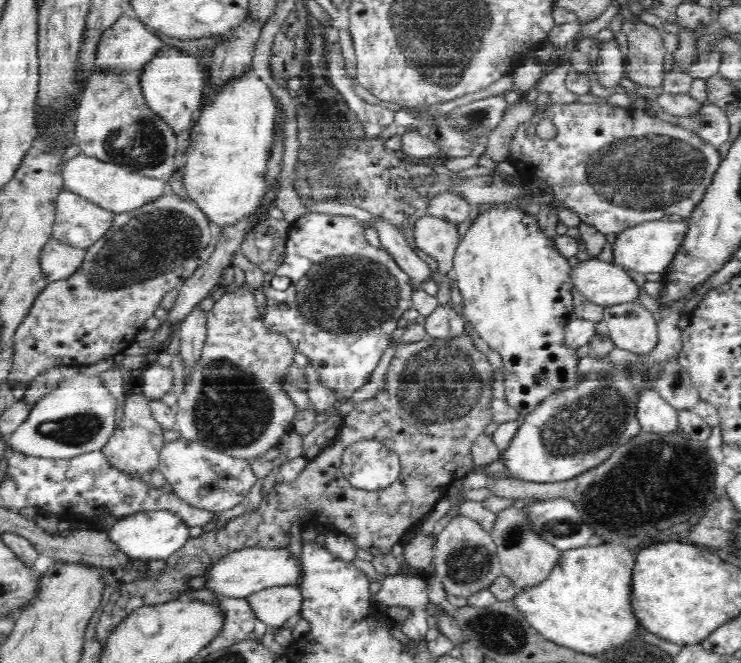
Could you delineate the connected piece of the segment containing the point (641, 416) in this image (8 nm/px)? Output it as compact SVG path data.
M654 388L639 400L638 420L644 433L670 435L680 432L679 410L661 397Z

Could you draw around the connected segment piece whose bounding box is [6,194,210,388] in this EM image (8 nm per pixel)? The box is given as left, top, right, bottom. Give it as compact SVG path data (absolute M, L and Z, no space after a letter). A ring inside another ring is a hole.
M160 195L154 200L142 204L138 208L124 212L115 212L112 226L105 232L102 238L99 238L85 250L84 260L81 261L80 266L76 268L76 272L72 272L70 276L66 276L60 280L48 281L44 288L40 290L37 298L33 301L32 307L29 309L28 314L20 323L13 336L12 345L14 347L14 360L11 368L11 373L7 376L6 381L13 388L15 385L26 385L34 376L50 370L52 367L57 366L81 366L89 365L98 362L104 358L114 356L123 352L130 344L134 344L137 340L137 334L142 332L140 327L143 327L144 322L153 315L154 311L159 308L164 296L178 284L184 284L187 278L194 275L198 270L196 260L201 257L202 251L210 244L210 224L208 217L202 212L192 199L184 198L178 195Z

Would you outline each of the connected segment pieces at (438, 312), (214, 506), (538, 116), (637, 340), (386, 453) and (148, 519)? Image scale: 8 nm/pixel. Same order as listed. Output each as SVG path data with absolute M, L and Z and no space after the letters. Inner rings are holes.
M440 304L434 312L426 317L425 328L430 336L458 336L464 332L466 321L462 313L454 310L452 304Z
M182 438L170 441L161 450L157 468L173 486L176 495L196 508L220 514L238 506L250 494L250 488L260 480L247 460L210 450Z
M556 104L548 107L545 110L540 110L538 113L532 115L532 118L525 120L516 129L512 144L510 145L510 155L508 157L509 162L516 168L518 172L518 178L520 181L526 183L528 179L534 179L536 177L545 179L549 186L555 193L555 202L567 209L572 209L579 214L581 222L587 222L592 226L595 226L602 234L617 234L619 235L623 230L640 224L648 220L658 220L661 218L668 218L671 214L679 214L680 216L687 218L690 216L696 205L704 198L706 189L712 182L714 175L718 171L718 168L722 165L722 156L718 147L711 142L704 140L703 136L700 136L698 132L693 130L687 130L683 128L680 123L672 123L653 118L647 111L637 109L633 105L630 107L618 107L609 104ZM540 120L550 120L554 126L556 126L557 134L550 139L542 139L536 135L536 125Z
M642 301L604 307L602 325L620 348L646 356L658 344L658 317Z
M363 440L344 451L341 471L361 491L386 488L401 472L398 455L380 441Z
M160 510L152 512L140 512L128 516L126 519L112 523L112 529L108 532L110 540L120 551L132 559L141 559L150 562L152 559L164 559L172 552L185 546L189 539L189 529L181 523L181 520L170 512Z

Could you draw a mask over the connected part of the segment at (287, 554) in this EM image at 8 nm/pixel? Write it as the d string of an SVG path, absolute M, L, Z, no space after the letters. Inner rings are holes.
M289 546L249 547L231 552L222 558L210 572L208 572L206 588L213 592L221 592L224 596L248 596L260 589L270 588L276 585L297 585L303 576L302 560L290 550Z

